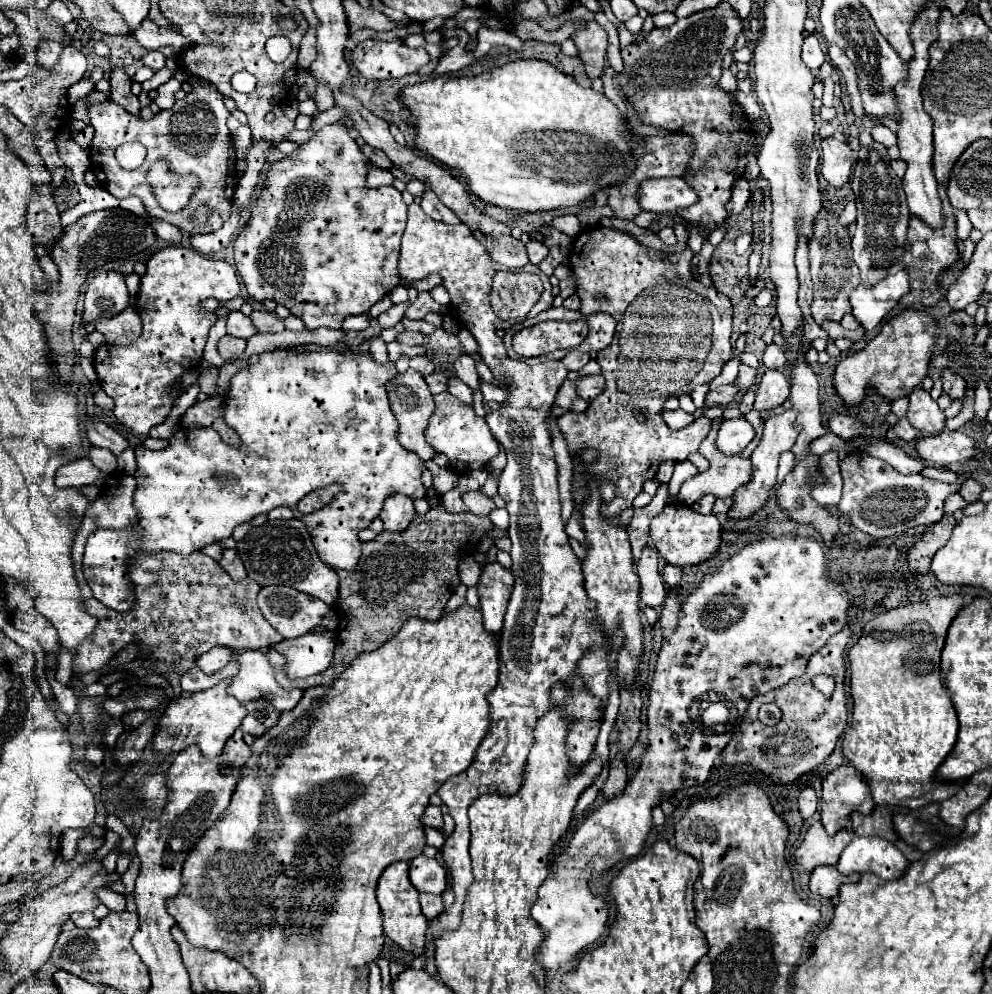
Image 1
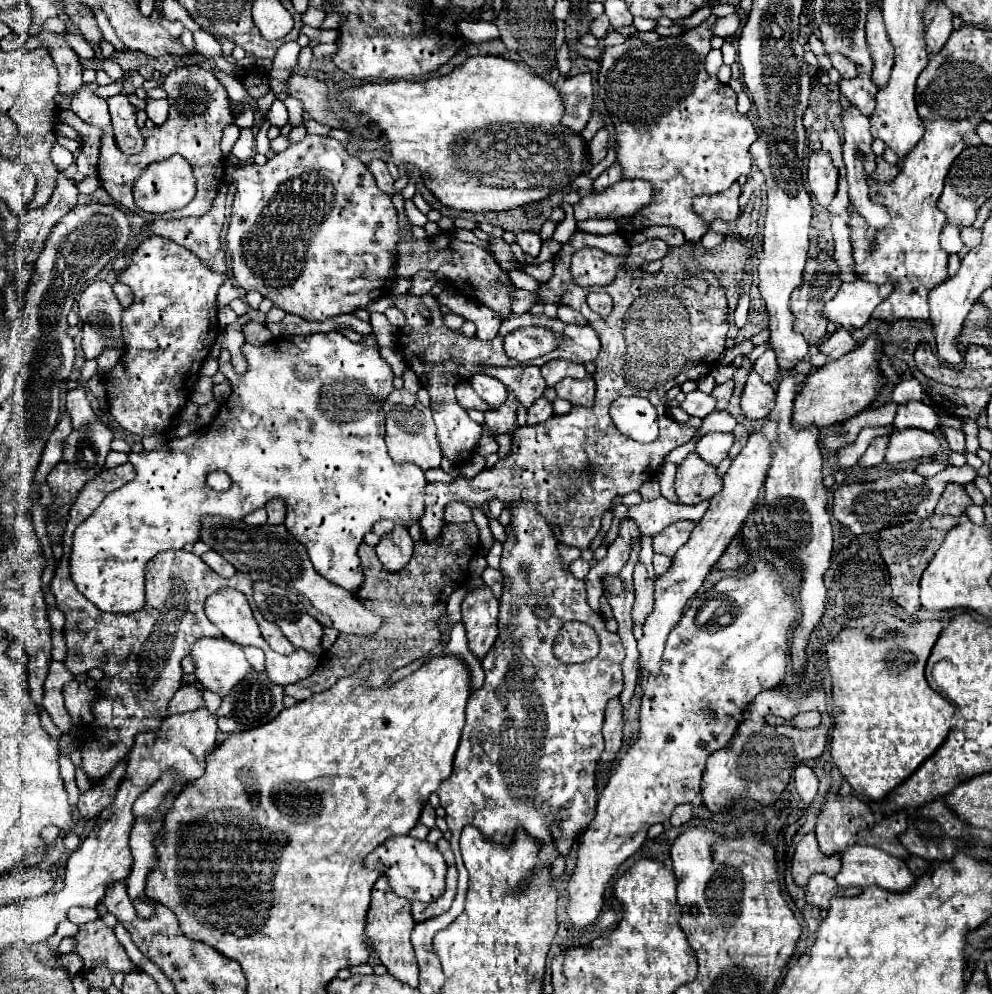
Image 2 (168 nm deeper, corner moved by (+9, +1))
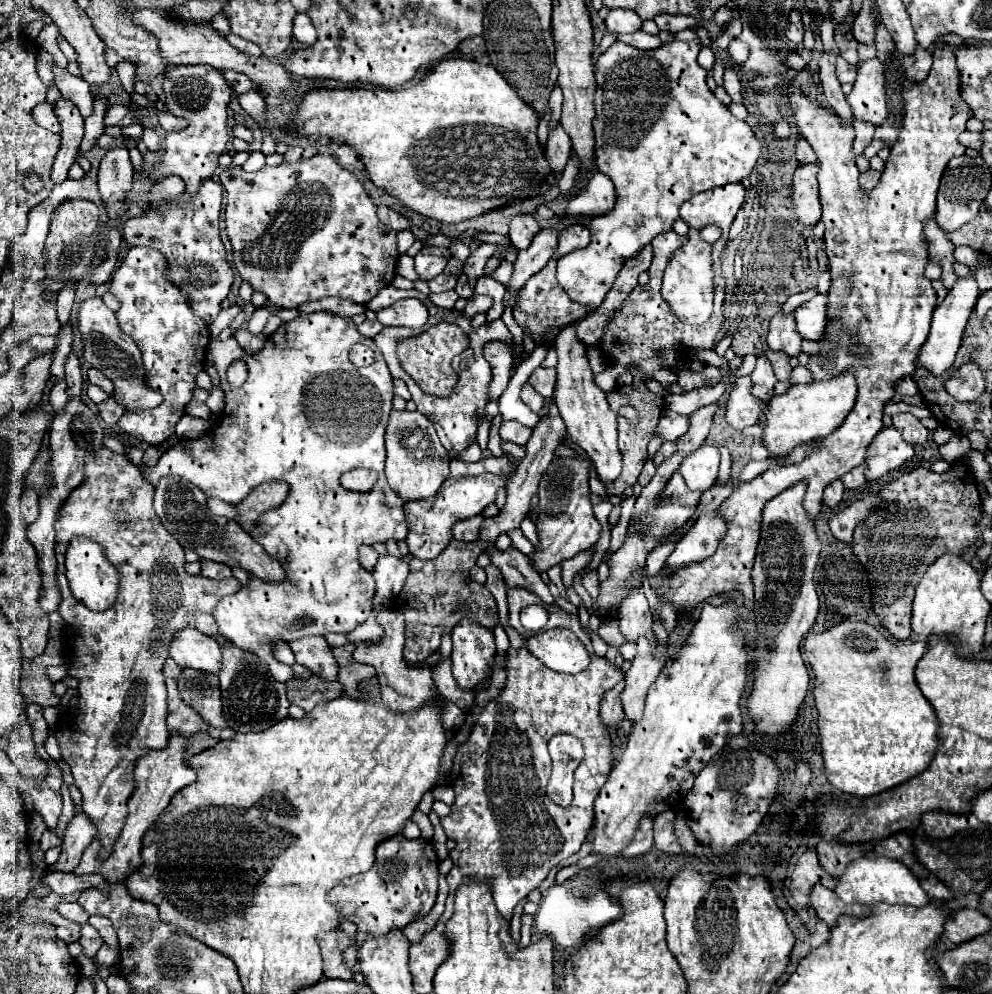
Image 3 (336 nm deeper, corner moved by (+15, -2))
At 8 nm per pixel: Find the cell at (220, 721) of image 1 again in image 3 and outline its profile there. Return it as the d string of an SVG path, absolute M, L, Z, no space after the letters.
M171 736L169 746L165 750L151 750L147 756L143 756L135 766L135 780L137 788L133 796L129 798L129 816L121 830L119 840L115 842L113 854L107 860L99 860L99 842L93 840L91 846L85 850L79 866L75 868L75 874L101 874L107 882L125 882L129 872L141 866L141 838L147 832L147 828L157 820L157 816L167 808L171 796L179 792L183 786L195 782L195 772L185 766L185 744L189 740L181 736Z

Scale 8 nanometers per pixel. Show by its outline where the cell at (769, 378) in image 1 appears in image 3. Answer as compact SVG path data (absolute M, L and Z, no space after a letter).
M749 376L737 378L727 398L725 420L735 430L743 430L747 426L757 424L761 412L763 412L763 402L751 394L751 378Z

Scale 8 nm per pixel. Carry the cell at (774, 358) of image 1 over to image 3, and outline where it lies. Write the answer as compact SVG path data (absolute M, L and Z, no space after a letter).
M765 356L757 358L757 366L751 374L751 392L757 396L761 402L769 402L773 398L773 386L777 384L777 378L773 374L773 368Z

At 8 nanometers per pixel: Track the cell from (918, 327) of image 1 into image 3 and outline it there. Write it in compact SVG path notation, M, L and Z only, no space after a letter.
M851 374L835 376L831 380L823 382L809 382L809 384L797 384L791 386L783 396L775 396L769 400L767 410L763 414L763 446L769 452L769 458L787 456L795 446L813 442L817 438L829 436L833 430L837 430L845 416L851 412L857 396L855 378Z

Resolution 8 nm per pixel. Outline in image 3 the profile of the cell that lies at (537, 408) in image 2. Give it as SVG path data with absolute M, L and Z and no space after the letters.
M503 422L499 428L499 436L503 442L513 442L513 444L525 446L531 436L531 430L519 422Z

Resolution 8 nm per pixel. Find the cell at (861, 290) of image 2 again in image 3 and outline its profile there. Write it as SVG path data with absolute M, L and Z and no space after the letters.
M817 294L805 304L801 304L795 312L795 328L805 340L819 340L823 336L827 324L827 294Z

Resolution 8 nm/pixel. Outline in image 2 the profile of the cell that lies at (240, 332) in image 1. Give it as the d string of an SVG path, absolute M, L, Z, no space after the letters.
M249 321L243 327L243 335L245 335L245 341L251 345L267 345L273 339L271 331L263 323L253 323L253 321Z

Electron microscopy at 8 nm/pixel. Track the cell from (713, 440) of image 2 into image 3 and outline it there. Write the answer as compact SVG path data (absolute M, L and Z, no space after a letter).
M709 444L697 448L679 466L679 472L685 478L689 490L697 492L705 492L715 484L717 470L719 470L719 450Z

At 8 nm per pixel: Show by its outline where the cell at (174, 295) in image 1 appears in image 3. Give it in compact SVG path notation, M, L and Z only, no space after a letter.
M145 246L143 248L131 248L129 254L125 256L125 260L121 262L121 266L115 270L109 292L121 302L121 308L115 312L121 330L127 336L131 336L135 340L135 344L139 346L139 350L143 352L143 364L145 364L149 386L163 394L161 406L157 406L153 410L143 410L143 412L125 412L123 418L119 420L119 426L127 434L139 438L141 442L155 446L155 444L161 444L169 436L175 434L175 424L185 414L185 406L189 404L191 394L195 390L195 376L203 370L203 364L205 364L207 344L211 340L209 328L201 318L197 318L191 312L191 306L187 304L187 298L179 292L179 288L175 288L171 282L167 282L165 258L161 256L161 252L155 252L153 248L145 248Z

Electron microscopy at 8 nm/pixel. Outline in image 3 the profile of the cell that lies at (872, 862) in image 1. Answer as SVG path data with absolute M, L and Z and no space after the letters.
M861 856L859 860L851 862L845 874L837 880L835 892L843 902L859 902L867 906L873 906L875 902L927 906L931 902L927 892L921 888L917 876L903 862L883 856Z

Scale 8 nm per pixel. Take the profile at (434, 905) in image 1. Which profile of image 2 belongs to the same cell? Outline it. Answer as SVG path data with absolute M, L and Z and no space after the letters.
M453 883L453 885L447 885L445 893L437 901L433 901L433 903L413 903L413 919L415 921L425 921L429 917L445 913L451 907L451 901L453 901L455 893L457 893L457 887Z

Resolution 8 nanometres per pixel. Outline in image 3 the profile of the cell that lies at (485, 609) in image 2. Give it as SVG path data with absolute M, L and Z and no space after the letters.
M463 618L453 628L451 638L453 638L453 654L451 654L453 678L461 690L477 690L477 684L483 684L483 680L491 676L491 666L495 658L495 638L487 628L473 624L467 618Z

